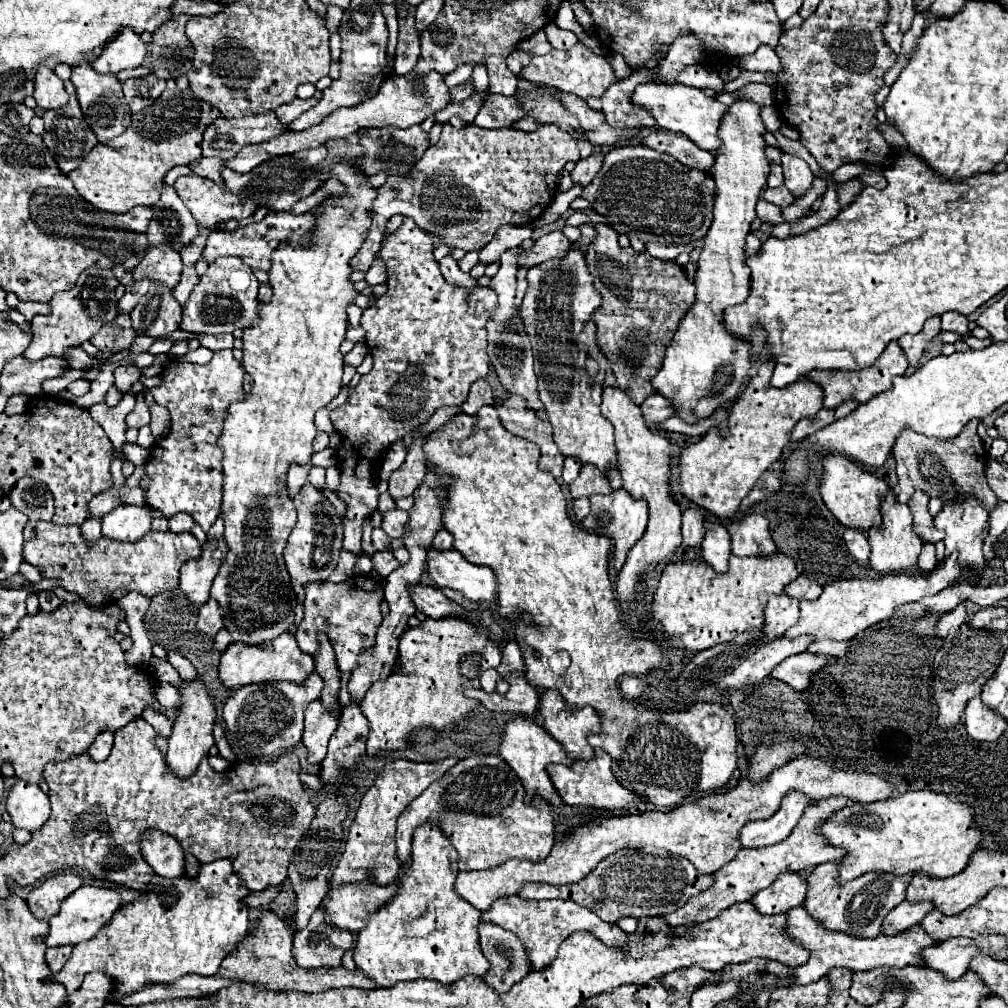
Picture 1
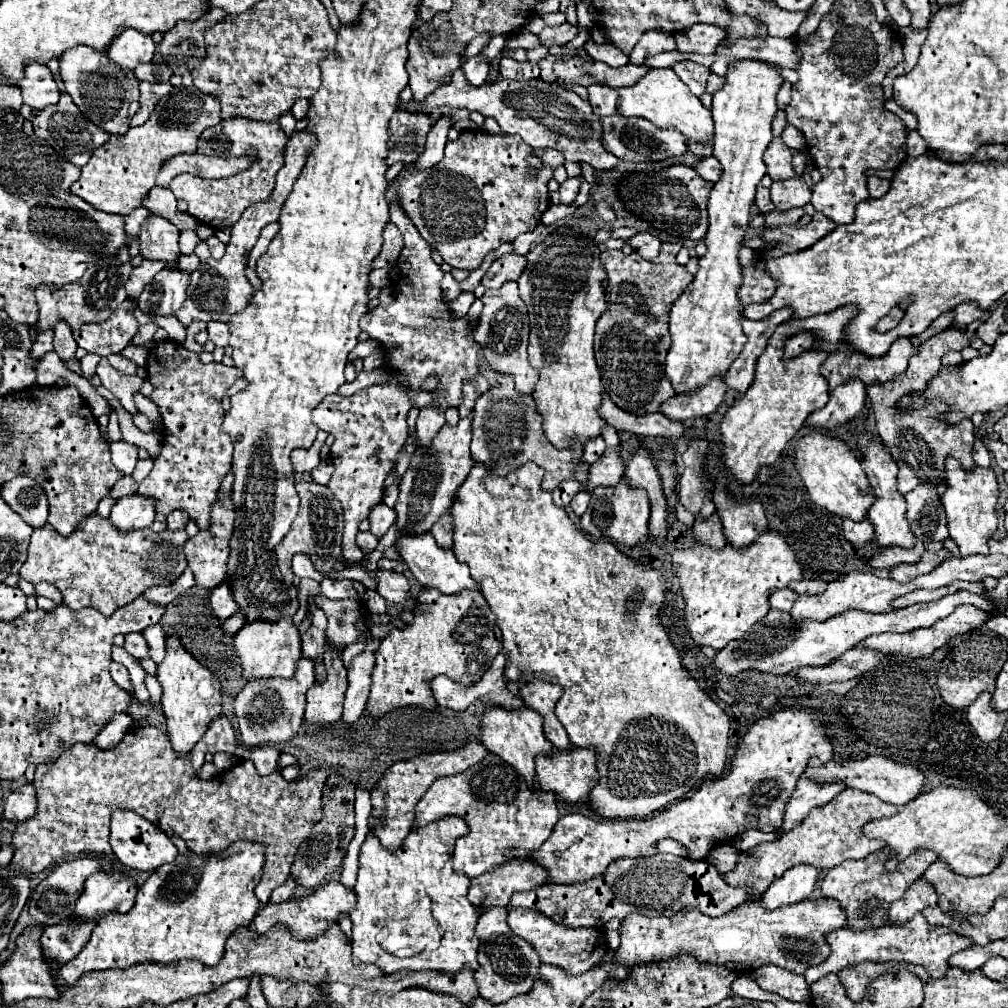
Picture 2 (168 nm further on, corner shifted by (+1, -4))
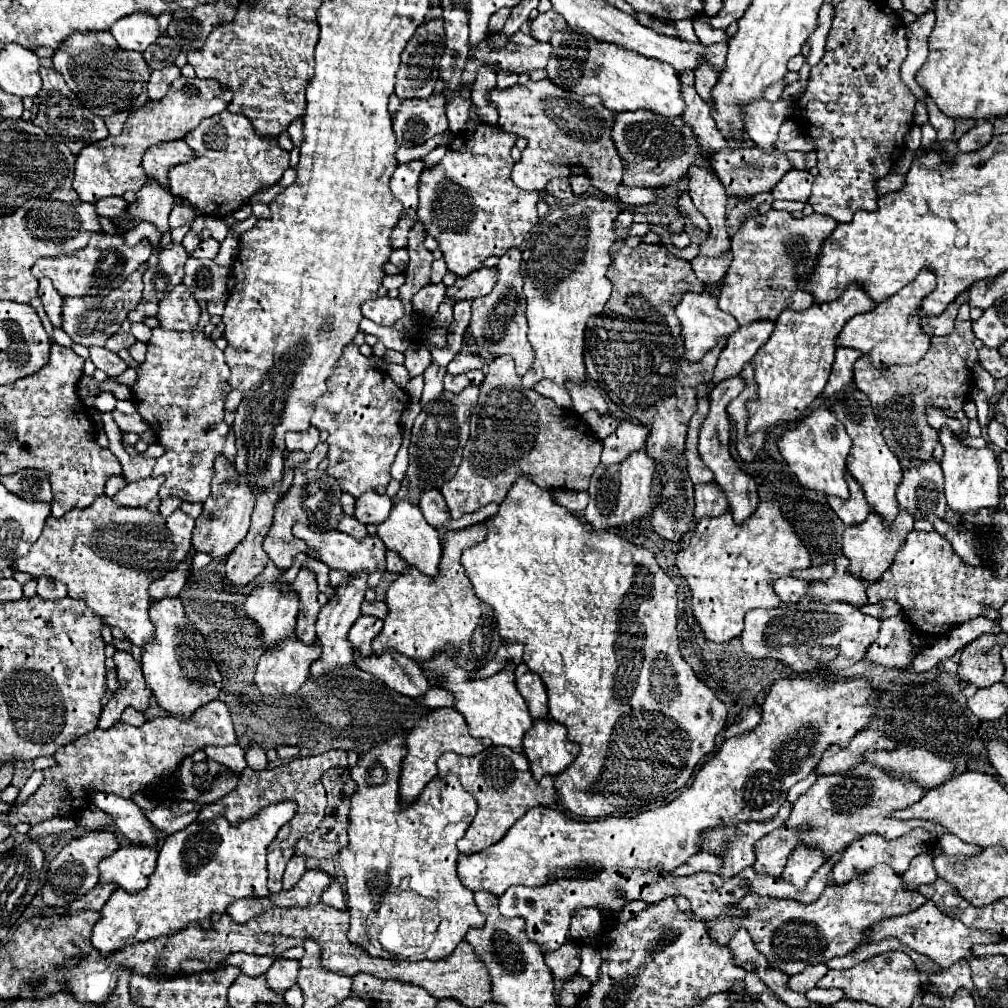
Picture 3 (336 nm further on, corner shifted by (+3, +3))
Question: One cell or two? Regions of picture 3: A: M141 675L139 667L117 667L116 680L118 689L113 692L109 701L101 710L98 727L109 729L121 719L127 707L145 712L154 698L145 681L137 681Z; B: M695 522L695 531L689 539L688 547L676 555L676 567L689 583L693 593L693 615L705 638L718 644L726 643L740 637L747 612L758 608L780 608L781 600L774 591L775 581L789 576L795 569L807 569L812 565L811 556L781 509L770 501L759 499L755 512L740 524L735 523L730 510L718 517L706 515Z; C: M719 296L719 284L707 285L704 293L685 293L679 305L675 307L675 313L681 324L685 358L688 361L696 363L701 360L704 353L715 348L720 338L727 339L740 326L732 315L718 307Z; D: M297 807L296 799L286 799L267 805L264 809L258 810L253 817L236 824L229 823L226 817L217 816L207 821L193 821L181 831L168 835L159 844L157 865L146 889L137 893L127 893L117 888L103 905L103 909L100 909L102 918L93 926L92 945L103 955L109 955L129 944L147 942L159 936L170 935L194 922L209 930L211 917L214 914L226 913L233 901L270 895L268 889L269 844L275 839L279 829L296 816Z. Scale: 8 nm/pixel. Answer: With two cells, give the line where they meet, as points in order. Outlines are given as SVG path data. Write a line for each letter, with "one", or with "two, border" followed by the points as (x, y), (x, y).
A: one
B: one
C: one
D: one

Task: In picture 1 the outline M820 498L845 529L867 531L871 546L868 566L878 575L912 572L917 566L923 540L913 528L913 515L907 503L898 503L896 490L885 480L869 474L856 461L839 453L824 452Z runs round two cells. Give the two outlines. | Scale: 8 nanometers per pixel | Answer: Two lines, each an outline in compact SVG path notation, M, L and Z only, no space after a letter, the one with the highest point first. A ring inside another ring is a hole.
M824 452L822 458L822 477L819 486L820 498L826 508L843 524L845 529L854 528L867 531L882 524L881 503L889 491L885 480L869 474L856 461L839 453Z
M889 487L888 494L881 503L882 524L867 530L871 546L868 566L878 575L894 572L912 572L917 566L923 540L913 528L913 515L907 503L898 503L896 490Z

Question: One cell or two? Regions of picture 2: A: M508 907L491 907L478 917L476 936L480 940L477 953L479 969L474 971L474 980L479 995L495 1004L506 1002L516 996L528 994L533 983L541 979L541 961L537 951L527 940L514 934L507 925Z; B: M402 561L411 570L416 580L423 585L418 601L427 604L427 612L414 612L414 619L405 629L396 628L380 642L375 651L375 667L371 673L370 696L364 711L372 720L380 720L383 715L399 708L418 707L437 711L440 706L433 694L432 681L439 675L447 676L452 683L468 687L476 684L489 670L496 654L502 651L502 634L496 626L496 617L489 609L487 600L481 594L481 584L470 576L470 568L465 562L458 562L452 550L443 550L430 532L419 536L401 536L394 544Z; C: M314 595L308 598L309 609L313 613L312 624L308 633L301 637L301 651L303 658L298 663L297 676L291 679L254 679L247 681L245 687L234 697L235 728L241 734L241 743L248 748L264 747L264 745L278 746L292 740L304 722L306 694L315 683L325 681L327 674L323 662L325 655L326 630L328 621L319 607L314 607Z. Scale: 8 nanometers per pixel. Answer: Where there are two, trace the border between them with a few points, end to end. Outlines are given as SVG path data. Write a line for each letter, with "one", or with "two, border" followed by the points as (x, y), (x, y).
A: one
B: two, border (424, 587), (439, 589), (447, 594), (456, 593), (461, 590), (479, 591)
C: two, border (304, 657), (308, 657), (313, 663), (316, 682)

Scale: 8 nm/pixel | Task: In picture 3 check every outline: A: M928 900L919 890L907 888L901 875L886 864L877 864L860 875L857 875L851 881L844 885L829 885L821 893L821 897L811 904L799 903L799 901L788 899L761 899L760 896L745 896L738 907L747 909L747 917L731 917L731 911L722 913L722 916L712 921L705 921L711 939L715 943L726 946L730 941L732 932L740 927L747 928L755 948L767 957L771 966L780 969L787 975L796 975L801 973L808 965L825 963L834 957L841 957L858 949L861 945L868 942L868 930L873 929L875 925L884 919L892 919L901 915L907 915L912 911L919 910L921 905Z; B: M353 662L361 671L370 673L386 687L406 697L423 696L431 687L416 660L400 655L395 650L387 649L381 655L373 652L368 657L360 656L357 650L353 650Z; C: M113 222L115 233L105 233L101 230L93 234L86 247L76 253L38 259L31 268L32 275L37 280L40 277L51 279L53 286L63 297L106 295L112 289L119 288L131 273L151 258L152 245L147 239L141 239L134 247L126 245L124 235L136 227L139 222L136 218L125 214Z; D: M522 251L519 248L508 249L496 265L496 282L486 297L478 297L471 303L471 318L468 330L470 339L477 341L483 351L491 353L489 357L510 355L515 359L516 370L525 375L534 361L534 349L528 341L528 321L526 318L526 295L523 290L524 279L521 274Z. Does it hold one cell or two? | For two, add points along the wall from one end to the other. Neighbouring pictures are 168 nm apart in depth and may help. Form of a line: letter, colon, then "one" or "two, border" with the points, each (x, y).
A: one
B: one
C: one
D: one

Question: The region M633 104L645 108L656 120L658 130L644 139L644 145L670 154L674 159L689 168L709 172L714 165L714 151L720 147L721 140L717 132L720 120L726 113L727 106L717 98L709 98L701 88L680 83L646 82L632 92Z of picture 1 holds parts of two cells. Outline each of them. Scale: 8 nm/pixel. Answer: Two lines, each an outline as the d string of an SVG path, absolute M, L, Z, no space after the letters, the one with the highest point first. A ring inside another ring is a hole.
M646 82L632 92L633 104L645 108L656 120L658 130L676 133L676 135L690 138L699 148L707 152L717 151L721 140L717 132L720 120L726 113L727 106L721 104L717 98L709 98L701 88L690 87L680 83Z
M657 130L647 136L643 142L644 145L653 148L653 150L670 154L681 164L701 170L701 172L709 172L714 165L713 152L707 152L703 148L699 148L690 138L676 135L676 133Z

